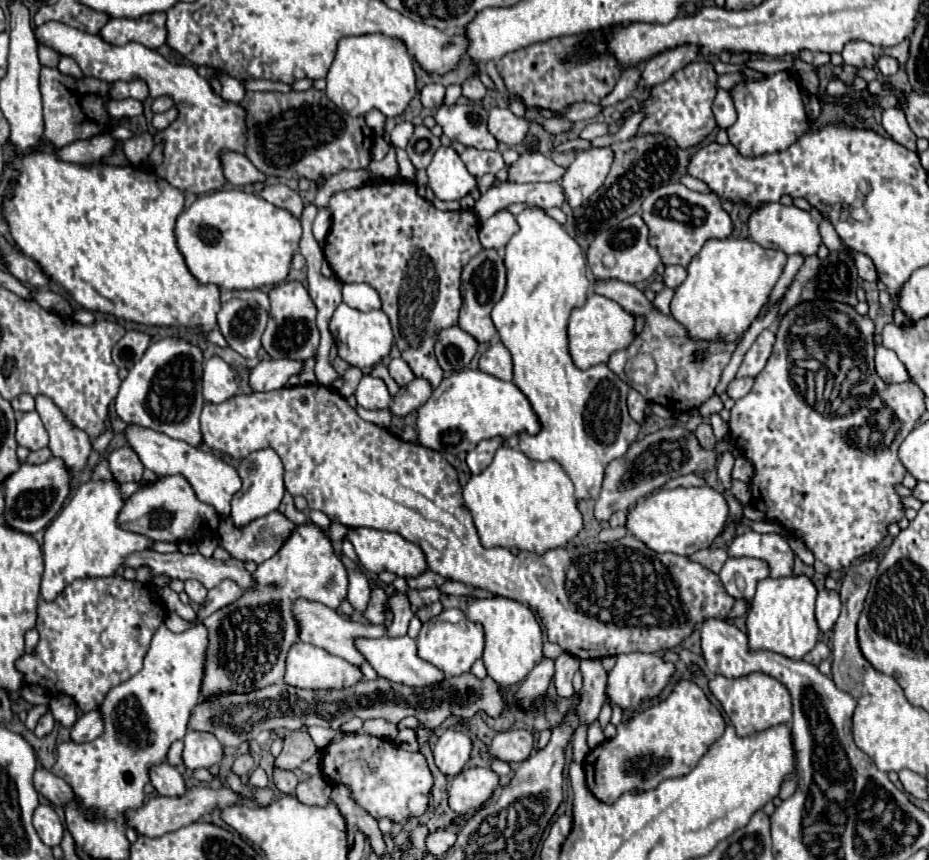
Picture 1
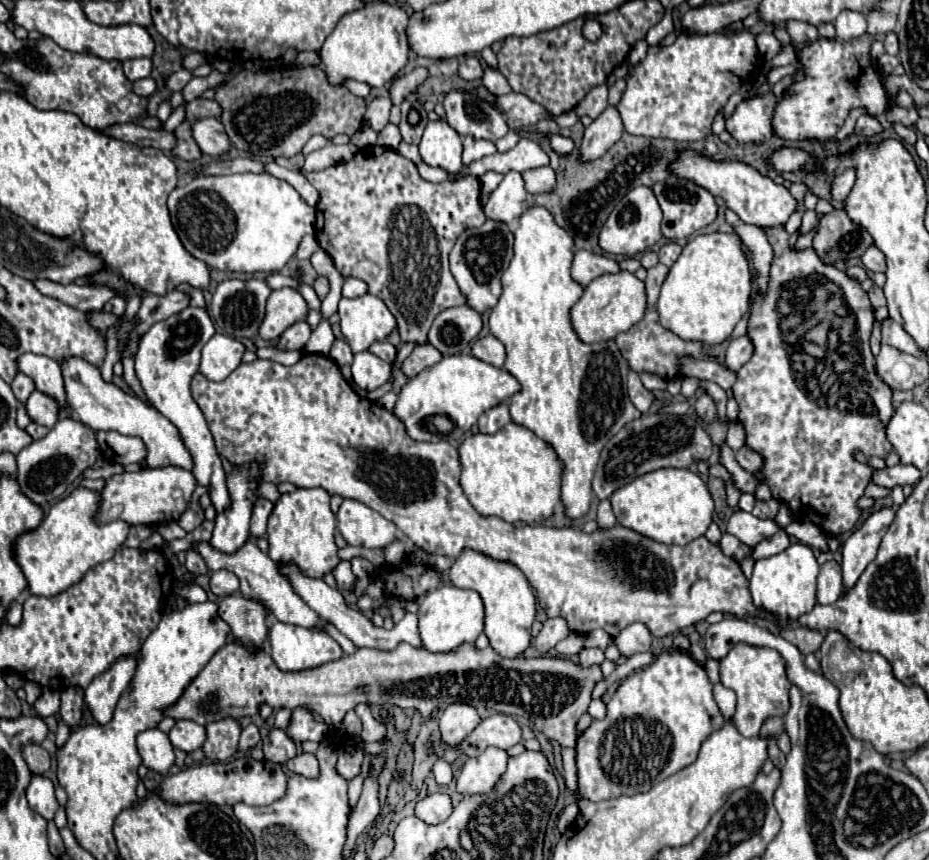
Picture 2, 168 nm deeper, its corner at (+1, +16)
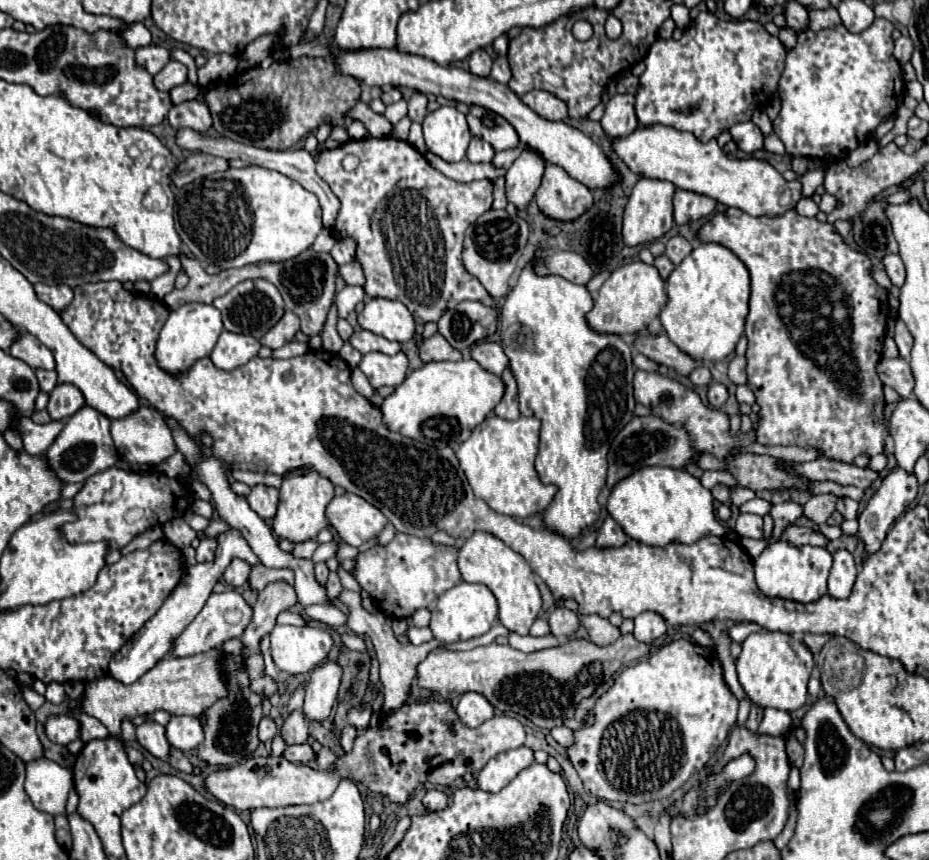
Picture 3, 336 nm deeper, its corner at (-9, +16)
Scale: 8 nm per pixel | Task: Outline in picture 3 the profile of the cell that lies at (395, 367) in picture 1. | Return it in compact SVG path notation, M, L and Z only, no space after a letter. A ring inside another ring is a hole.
M357 330L351 338L349 338L349 344L359 350L361 354L367 354L367 352L373 352L373 350L379 350L379 352L385 352L385 354L395 354L401 350L401 344L399 342L391 342L383 336L377 336L369 330Z

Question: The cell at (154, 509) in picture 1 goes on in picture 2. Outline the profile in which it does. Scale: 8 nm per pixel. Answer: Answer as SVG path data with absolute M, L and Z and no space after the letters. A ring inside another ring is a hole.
M163 466L163 468L141 468L139 472L123 472L111 476L107 486L101 490L101 512L97 520L101 524L111 520L125 520L127 524L149 524L157 526L161 522L179 520L181 514L189 508L193 490L197 488L197 480L193 472L183 470L179 466ZM115 510L115 514L113 514ZM119 510L119 512L117 512Z

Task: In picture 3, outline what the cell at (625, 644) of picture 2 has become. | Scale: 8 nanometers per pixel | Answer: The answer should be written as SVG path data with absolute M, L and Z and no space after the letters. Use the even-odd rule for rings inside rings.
M641 612L635 618L633 636L639 642L653 642L653 640L661 638L667 632L667 628L669 626L667 626L667 622L663 620L661 614L657 614L657 612Z

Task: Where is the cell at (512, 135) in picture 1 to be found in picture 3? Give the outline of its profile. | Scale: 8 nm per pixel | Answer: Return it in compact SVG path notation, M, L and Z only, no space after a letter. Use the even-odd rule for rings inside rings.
M545 90L527 92L525 96L521 96L521 100L545 120L567 120L567 104L551 92Z

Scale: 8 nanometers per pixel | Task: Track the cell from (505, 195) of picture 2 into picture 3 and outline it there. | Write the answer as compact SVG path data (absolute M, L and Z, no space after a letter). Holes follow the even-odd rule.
M525 148L505 174L507 200L515 204L519 210L525 210L543 180L543 172L545 172L545 160L541 160L541 156L535 150Z

